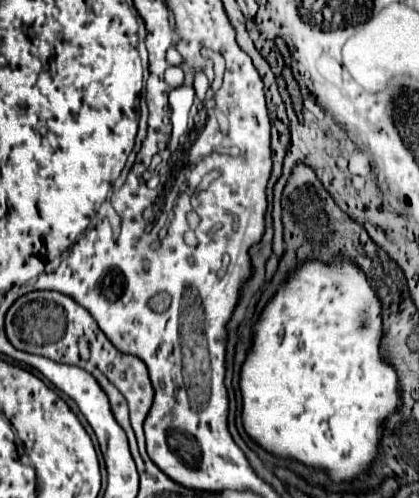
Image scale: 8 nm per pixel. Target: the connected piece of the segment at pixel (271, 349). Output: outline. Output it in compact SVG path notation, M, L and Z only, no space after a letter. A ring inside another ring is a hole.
M305 262L299 266L291 278L281 286L277 296L271 300L271 304L263 310L261 320L255 326L255 342L249 350L249 356L241 370L241 392L243 392L243 426L251 438L255 438L263 448L267 448L273 454L281 454L285 458L301 460L309 466L321 466L327 470L327 474L341 482L351 480L357 474L365 472L367 466L377 456L377 442L379 442L379 428L381 422L399 406L399 394L397 394L397 374L395 370L383 360L379 354L379 336L381 336L381 320L379 320L379 298L369 288L367 278L355 268L355 264L319 264L319 262Z

